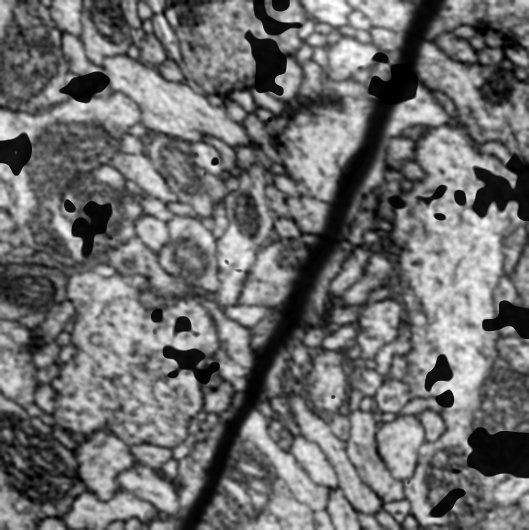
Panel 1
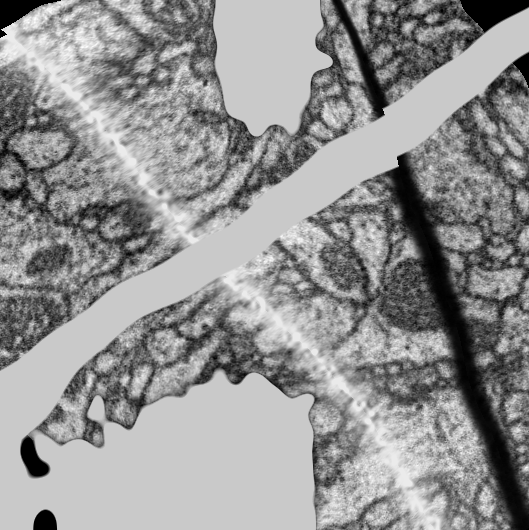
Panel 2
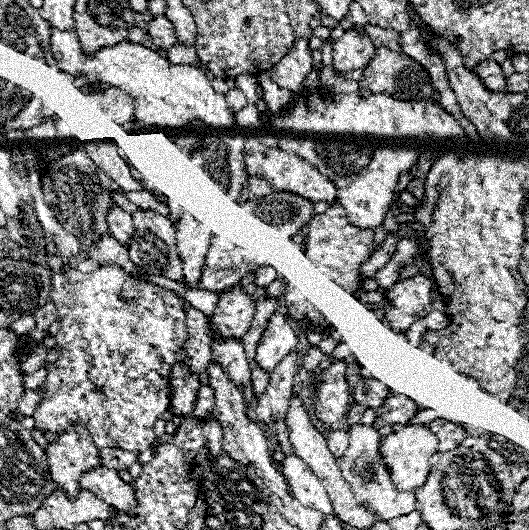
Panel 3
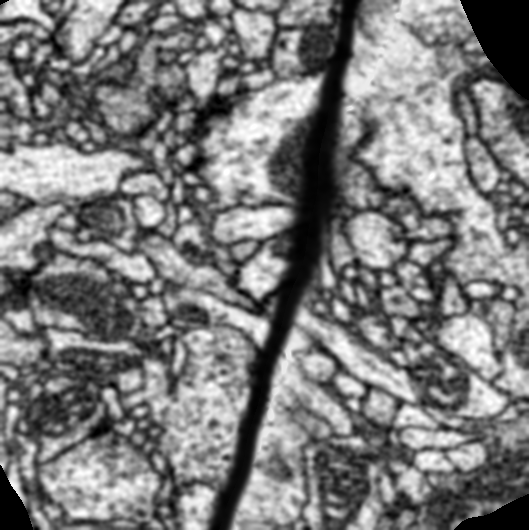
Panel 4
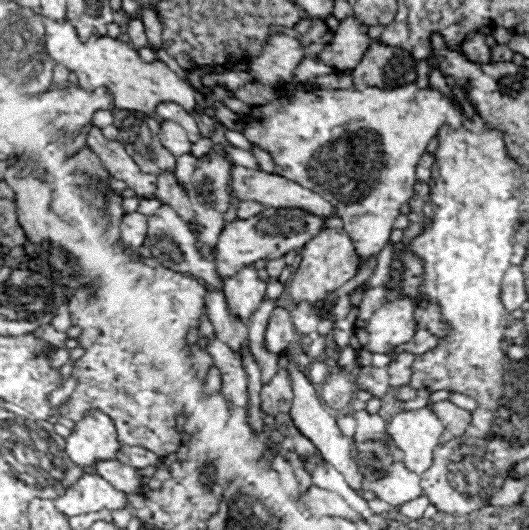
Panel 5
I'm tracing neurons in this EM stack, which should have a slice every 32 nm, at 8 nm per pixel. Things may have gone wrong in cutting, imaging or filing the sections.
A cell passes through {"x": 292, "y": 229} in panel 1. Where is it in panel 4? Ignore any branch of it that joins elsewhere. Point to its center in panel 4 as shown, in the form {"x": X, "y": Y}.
{"x": 243, "y": 249}

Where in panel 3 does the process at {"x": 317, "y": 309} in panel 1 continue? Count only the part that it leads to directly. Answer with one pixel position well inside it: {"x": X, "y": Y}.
{"x": 336, "y": 250}

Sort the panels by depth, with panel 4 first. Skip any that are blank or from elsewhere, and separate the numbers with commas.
4, 2, 5, 3, 1

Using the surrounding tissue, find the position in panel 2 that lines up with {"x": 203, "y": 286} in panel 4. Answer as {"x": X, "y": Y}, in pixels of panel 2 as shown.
{"x": 267, "y": 154}

